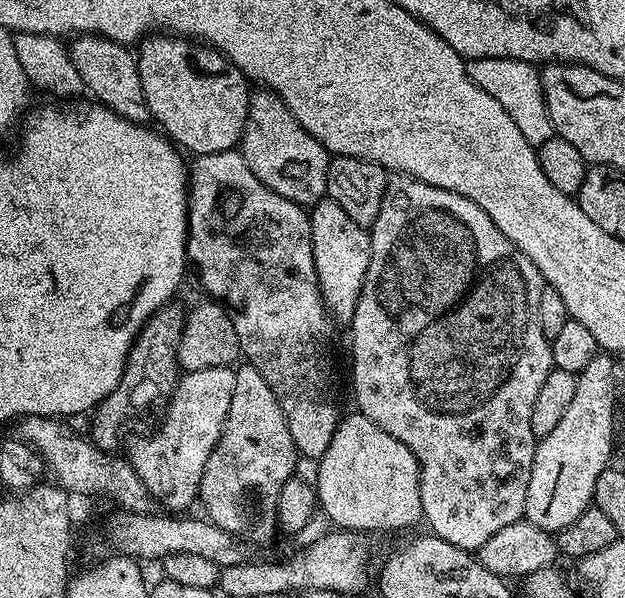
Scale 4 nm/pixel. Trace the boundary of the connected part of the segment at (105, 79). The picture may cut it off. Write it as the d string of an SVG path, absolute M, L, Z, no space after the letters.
M82 34L72 40L69 50L71 54L74 68L79 73L84 88L91 94L100 104L107 106L111 112L127 117L131 121L140 123L148 120L147 101L144 99L144 92L141 91L141 79L139 75L139 64L136 54L130 50L128 46L117 44L116 41L102 37L99 34Z

